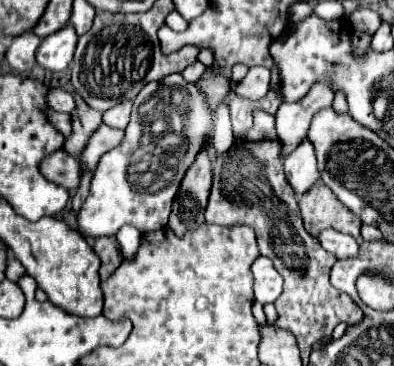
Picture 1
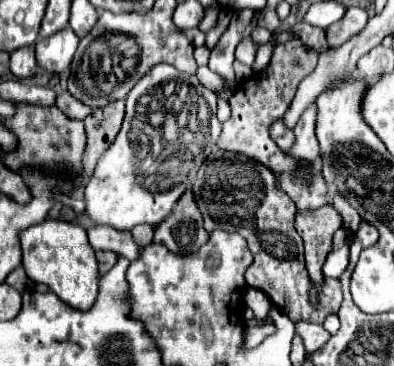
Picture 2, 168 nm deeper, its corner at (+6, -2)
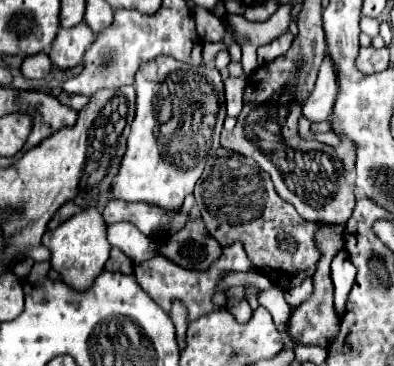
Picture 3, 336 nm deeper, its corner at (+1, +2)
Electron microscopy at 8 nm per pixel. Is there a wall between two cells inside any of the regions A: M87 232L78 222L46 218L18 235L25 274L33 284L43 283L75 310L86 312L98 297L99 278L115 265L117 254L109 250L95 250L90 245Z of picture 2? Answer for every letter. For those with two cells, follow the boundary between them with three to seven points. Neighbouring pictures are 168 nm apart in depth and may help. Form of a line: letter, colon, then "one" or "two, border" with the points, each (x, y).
A: two, border (95, 250), (94, 256), (97, 262), (99, 277)

